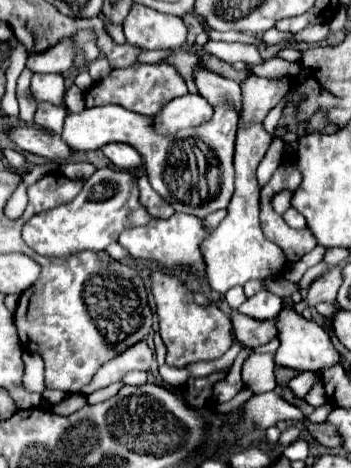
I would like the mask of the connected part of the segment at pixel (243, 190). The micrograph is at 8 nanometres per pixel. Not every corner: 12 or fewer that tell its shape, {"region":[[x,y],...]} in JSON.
{"region":[[240,122],[228,216],[200,244],[224,294],[282,276],[286,256],[260,232],[256,168],[272,136]]}

